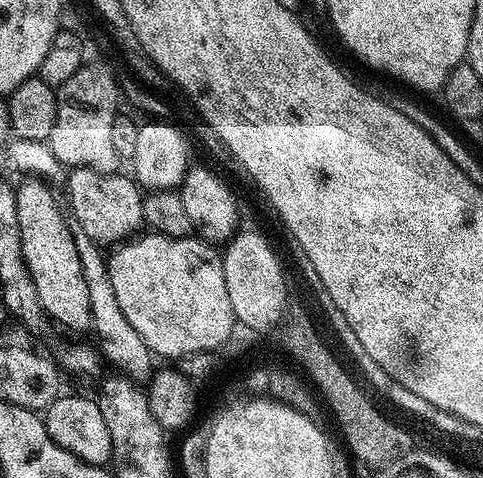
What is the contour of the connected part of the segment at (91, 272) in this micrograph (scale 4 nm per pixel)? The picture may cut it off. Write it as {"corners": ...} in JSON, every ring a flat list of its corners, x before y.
{"corners":[[84,230,71,232,75,240,75,250,78,251,80,266,83,267,84,281,87,282,88,297,92,306,92,331,95,330,99,346,97,346,100,355,105,357,117,367,120,371,138,378,144,377,152,369,153,355,149,347,143,342,139,334,135,333,135,328,131,326,127,318,123,315,123,310,116,301,115,290,112,289,108,261,100,245,88,237]]}

